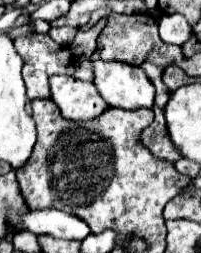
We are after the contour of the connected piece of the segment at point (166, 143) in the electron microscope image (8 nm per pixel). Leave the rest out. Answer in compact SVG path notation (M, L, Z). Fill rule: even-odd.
M155 106L153 112L155 112L155 122L147 130L143 130L141 142L145 148L151 150L151 154L155 154L163 160L169 160L169 162L177 162L181 158L181 152L175 148L175 144L169 138L163 110Z

